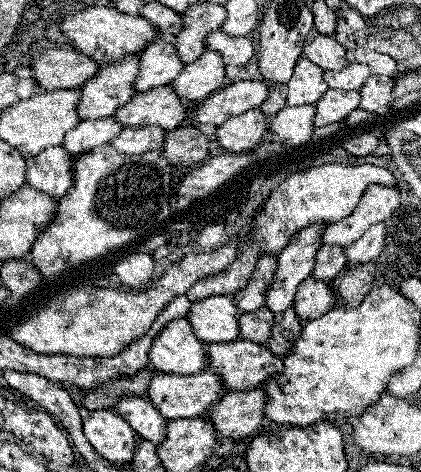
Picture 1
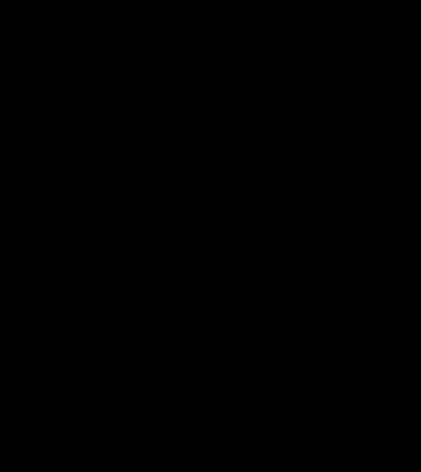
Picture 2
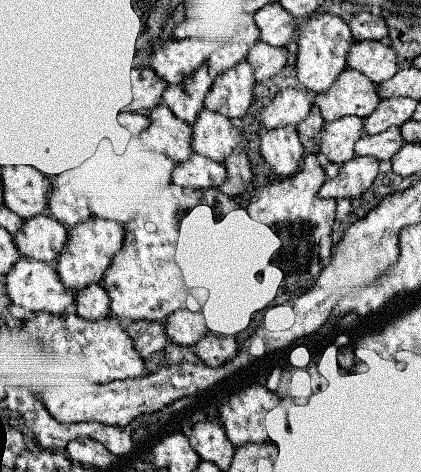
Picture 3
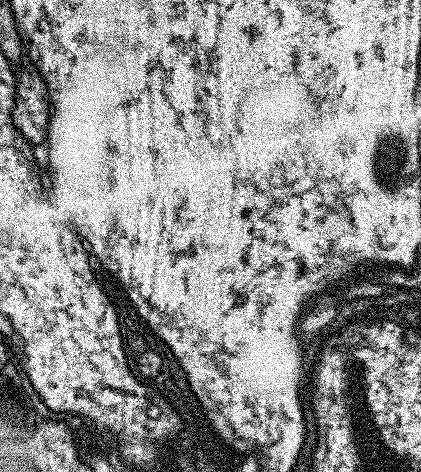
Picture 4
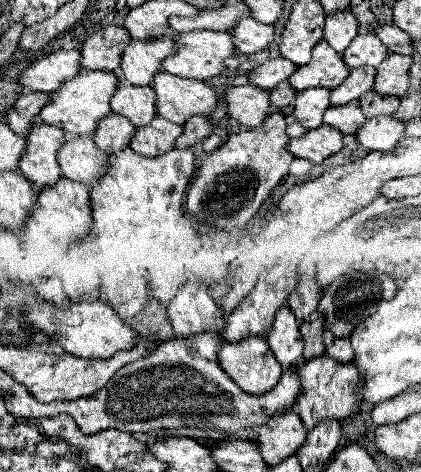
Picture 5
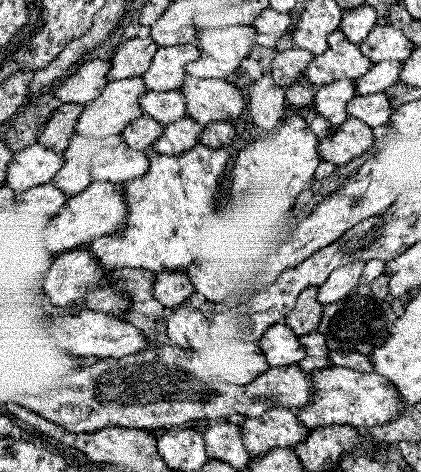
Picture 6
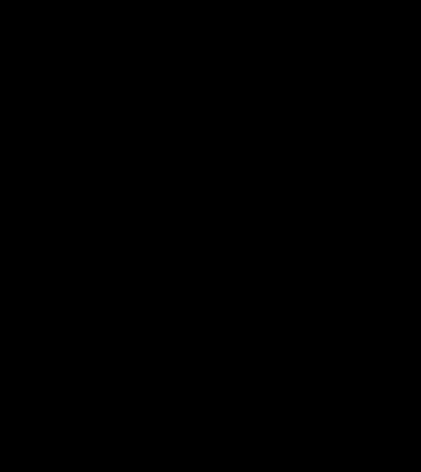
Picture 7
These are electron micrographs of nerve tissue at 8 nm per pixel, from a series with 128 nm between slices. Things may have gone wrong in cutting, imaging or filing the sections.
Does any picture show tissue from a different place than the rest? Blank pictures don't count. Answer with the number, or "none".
4

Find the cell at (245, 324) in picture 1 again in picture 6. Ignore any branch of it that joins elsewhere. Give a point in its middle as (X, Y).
(315, 345)

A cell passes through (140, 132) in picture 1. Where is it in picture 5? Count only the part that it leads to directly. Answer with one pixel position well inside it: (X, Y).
(147, 141)

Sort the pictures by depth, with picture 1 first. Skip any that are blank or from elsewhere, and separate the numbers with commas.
1, 3, 5, 6

